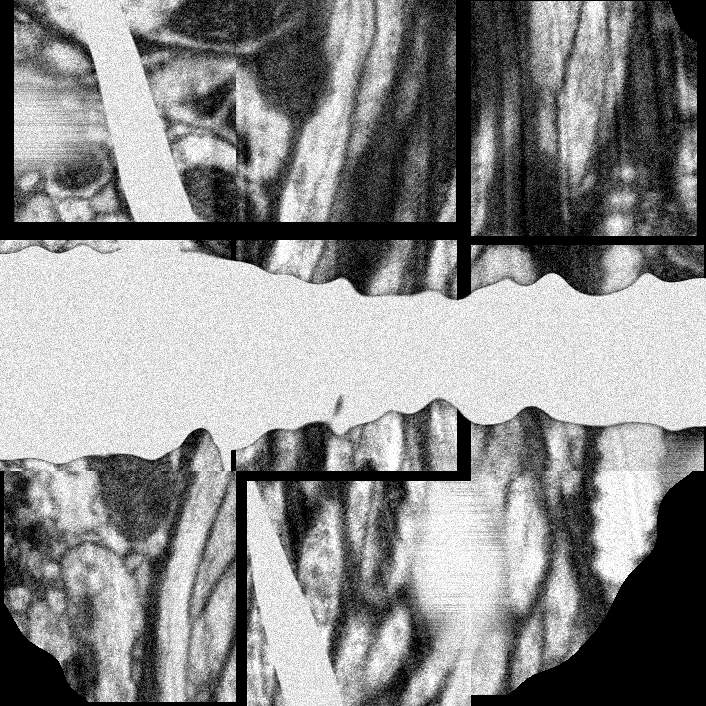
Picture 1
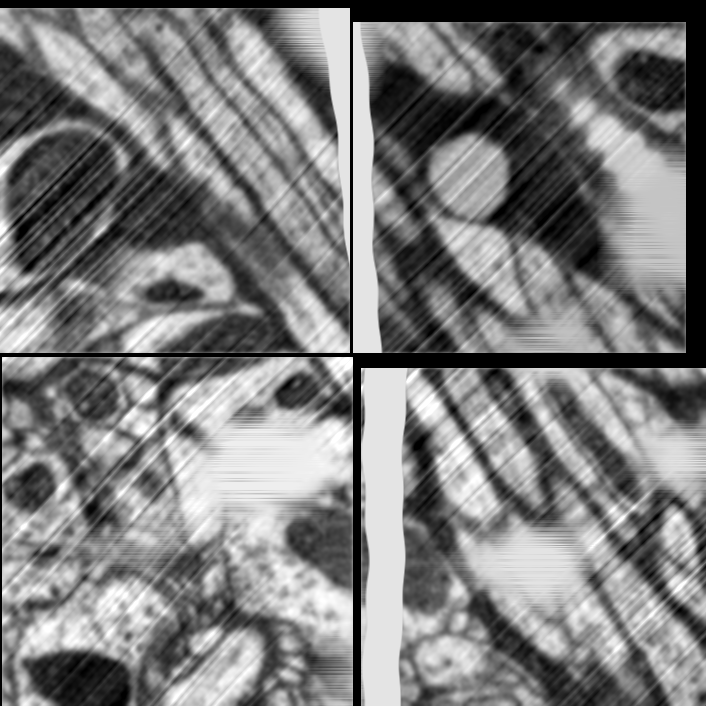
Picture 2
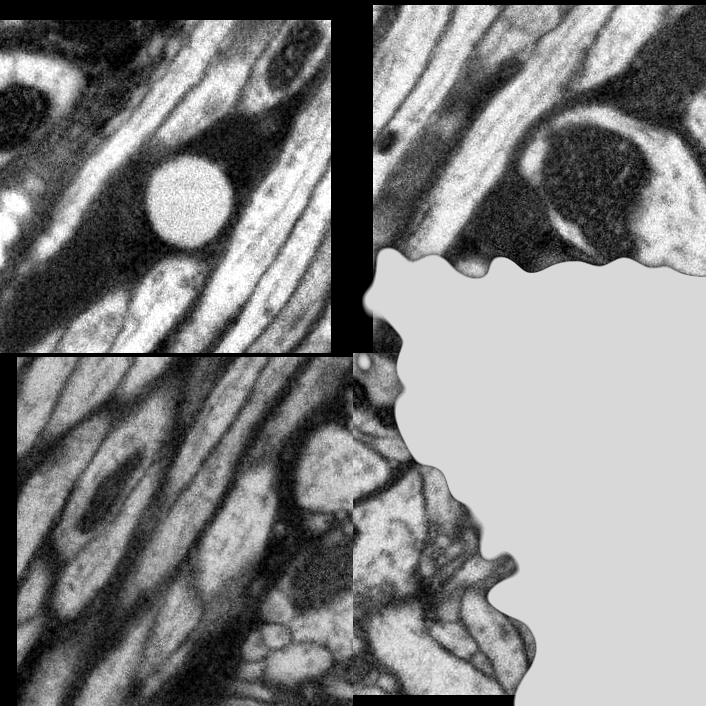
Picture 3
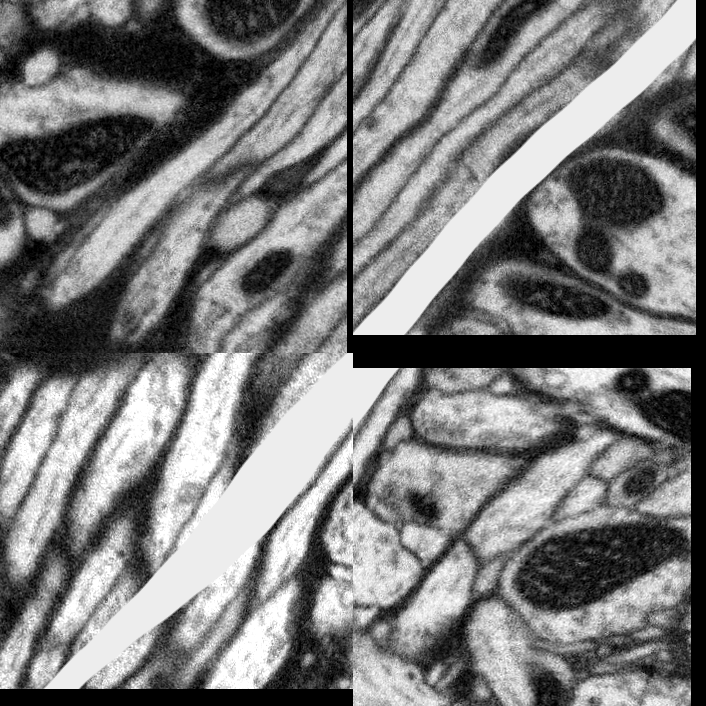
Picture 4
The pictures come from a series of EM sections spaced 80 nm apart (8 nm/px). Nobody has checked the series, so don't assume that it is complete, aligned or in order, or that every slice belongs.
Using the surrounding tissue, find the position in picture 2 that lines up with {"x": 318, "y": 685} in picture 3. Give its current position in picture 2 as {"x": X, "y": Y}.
{"x": 416, "y": 674}

